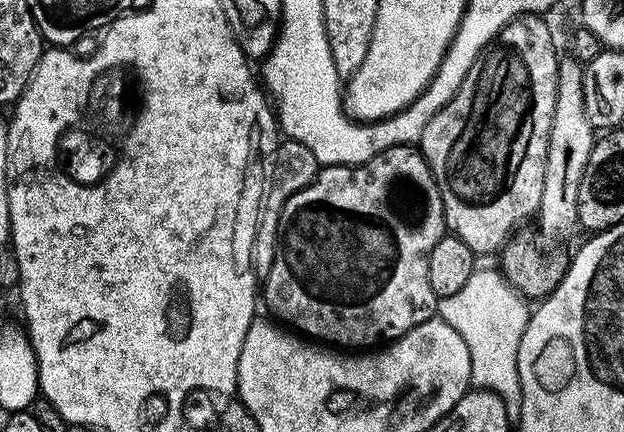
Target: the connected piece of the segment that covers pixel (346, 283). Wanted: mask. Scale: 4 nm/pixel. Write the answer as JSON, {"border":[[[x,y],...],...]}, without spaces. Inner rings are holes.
{"border":[[[407,145],[384,149],[384,153],[376,153],[376,157],[372,157],[366,163],[340,167],[323,166],[317,177],[307,187],[300,189],[300,193],[288,197],[288,201],[282,206],[282,212],[278,218],[278,245],[274,248],[272,269],[264,280],[266,303],[271,311],[269,314],[275,320],[285,324],[287,328],[298,333],[305,333],[311,340],[321,341],[323,344],[333,345],[338,349],[354,349],[350,347],[370,349],[378,345],[374,343],[390,343],[393,339],[405,340],[407,333],[416,329],[416,325],[435,318],[437,311],[434,310],[440,307],[440,301],[432,293],[432,285],[428,285],[428,257],[436,241],[440,241],[440,237],[447,234],[447,231],[440,189],[436,185],[433,173],[430,172],[426,158],[417,146]],[[286,259],[294,259],[298,267],[286,267]]]}

